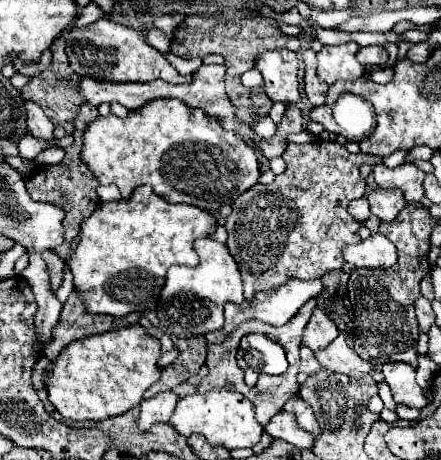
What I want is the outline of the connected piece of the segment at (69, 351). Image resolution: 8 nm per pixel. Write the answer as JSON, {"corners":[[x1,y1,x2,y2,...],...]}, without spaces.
{"corners":[[132,325,70,343,48,369,48,399,68,421,102,421,140,405,142,395,160,379,160,343,144,327]]}

